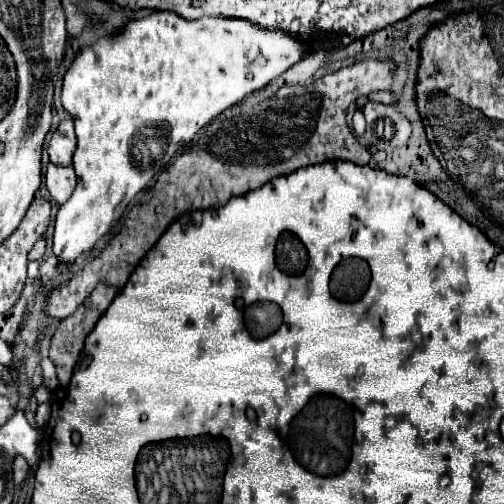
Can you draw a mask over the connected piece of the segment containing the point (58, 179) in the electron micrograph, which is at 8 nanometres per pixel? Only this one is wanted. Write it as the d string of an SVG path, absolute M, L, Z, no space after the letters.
M48 164L46 170L46 188L52 196L52 200L62 206L76 188L76 174L72 166L52 166Z

